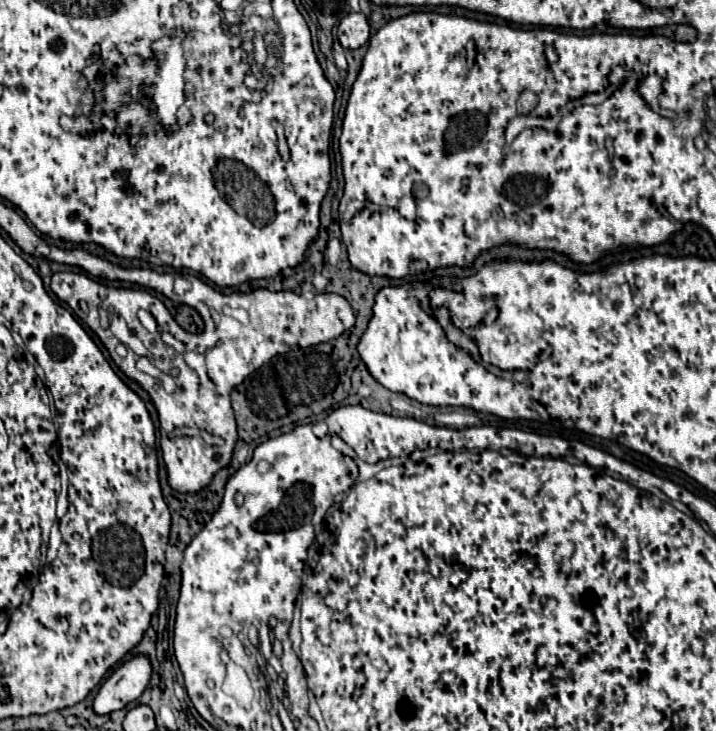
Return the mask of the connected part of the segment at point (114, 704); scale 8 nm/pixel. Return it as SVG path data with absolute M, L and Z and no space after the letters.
M137 655L123 663L99 689L93 701L93 711L97 715L109 715L127 707L131 701L139 699L147 689L151 677L151 663L147 657Z

